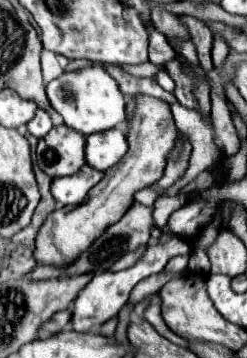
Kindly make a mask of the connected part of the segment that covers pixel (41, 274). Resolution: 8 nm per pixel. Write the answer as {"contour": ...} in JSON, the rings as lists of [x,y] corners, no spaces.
{"contour":[[[134,203],[124,217],[118,223],[112,223],[104,235],[100,235],[100,239],[96,239],[92,243],[92,247],[88,251],[84,251],[70,267],[66,269],[56,269],[56,267],[46,267],[46,265],[38,265],[32,273],[30,279],[32,281],[44,281],[44,279],[56,279],[60,275],[80,275],[80,273],[92,273],[92,271],[106,271],[114,261],[118,261],[124,255],[124,245],[126,245],[126,253],[136,251],[140,247],[144,247],[150,239],[150,229],[154,227],[154,219],[152,219],[152,207],[146,207],[142,203]]]}

